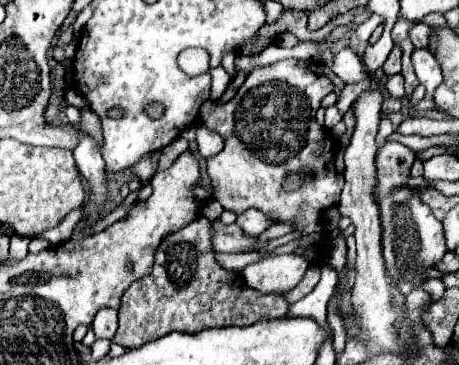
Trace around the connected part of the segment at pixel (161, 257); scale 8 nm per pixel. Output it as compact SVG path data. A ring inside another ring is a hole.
M198 217L190 225L162 239L160 247L156 249L152 273L132 283L124 293L122 307L118 311L120 327L112 343L118 343L126 349L136 349L172 331L196 333L208 327L246 327L260 319L286 317L290 305L282 293L262 295L250 289L240 273L224 271L216 263L210 235L210 221Z

